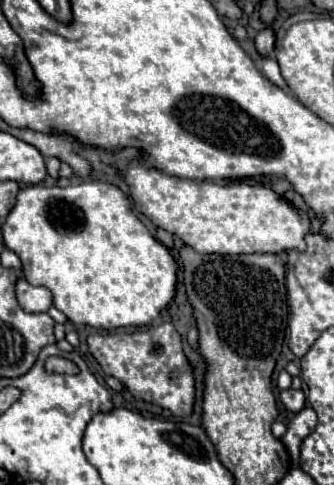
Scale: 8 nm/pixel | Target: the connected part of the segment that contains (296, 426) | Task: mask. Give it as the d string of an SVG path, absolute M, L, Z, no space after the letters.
M312 407L302 409L300 413L294 415L294 419L288 423L288 431L282 437L282 443L286 445L288 453L290 453L290 461L292 467L298 467L298 459L300 459L300 443L314 431L318 423L316 411Z

